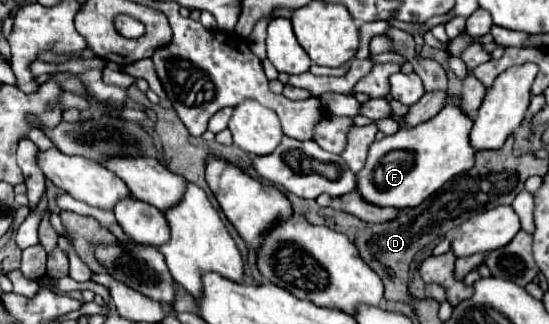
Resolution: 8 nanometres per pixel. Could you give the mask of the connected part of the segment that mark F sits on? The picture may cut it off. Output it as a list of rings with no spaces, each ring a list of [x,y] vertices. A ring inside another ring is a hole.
[[[446,103],[438,115],[412,129],[374,141],[368,151],[366,167],[356,175],[356,187],[362,197],[382,207],[416,207],[454,175],[474,167],[476,149],[470,143],[472,119],[462,107]]]

